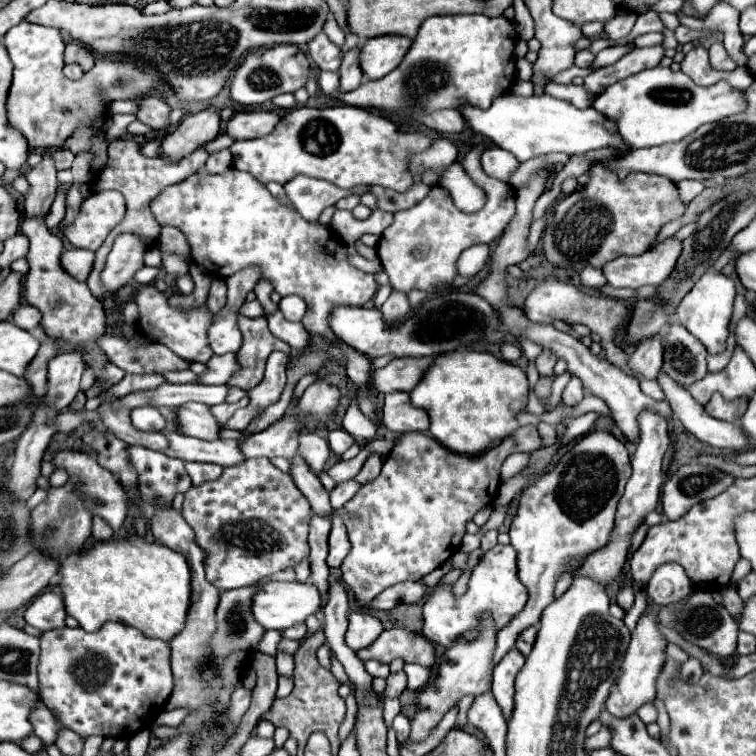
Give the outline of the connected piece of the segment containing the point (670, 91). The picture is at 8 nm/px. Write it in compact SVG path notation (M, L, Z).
M650 68L650 70L642 70L638 74L632 74L624 80L614 82L612 86L608 86L602 94L598 94L594 98L592 104L600 114L604 114L606 118L610 118L616 124L616 130L620 134L620 138L632 148L650 148L650 146L662 146L662 144L670 144L670 142L678 142L682 138L686 138L688 134L692 134L698 126L706 124L706 122L716 122L722 120L730 114L736 114L744 108L744 96L740 90L734 90L728 84L714 84L714 86L696 86L684 72L672 72L670 68Z

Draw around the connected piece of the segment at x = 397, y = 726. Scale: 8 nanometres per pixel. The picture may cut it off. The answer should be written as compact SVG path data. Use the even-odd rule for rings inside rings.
M398 714L398 716L394 718L392 726L394 726L394 730L396 730L398 740L402 740L402 742L404 742L404 740L406 740L406 736L410 736L410 720L408 720L406 716Z

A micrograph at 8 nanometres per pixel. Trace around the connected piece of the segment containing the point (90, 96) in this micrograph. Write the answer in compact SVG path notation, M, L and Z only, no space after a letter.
M30 22L16 24L4 36L4 46L14 64L8 120L26 136L30 148L62 148L80 126L92 128L94 120L102 118L114 100L140 100L156 90L154 72L144 70L138 60L122 60L114 54L98 56L94 68L84 72L80 80L68 80L62 74L64 40L56 28Z

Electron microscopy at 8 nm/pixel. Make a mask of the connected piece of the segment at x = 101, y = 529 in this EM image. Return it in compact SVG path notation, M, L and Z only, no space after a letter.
M94 516L92 538L94 538L94 540L110 540L112 536L114 536L114 530L110 528L110 524L106 524L106 520L102 520L100 516Z

